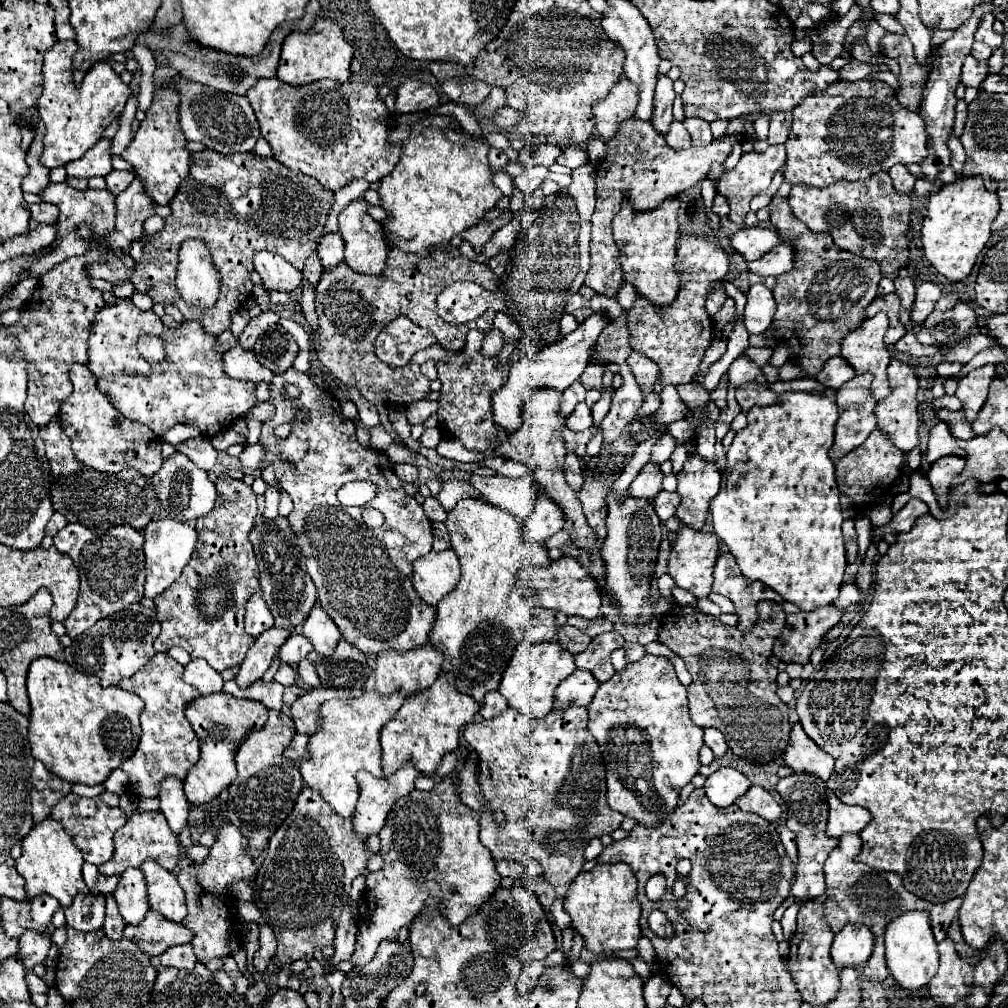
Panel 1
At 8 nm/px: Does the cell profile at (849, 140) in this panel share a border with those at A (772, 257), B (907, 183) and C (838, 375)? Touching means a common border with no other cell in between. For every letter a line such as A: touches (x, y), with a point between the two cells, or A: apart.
A: apart
B: touches (895, 164)
C: apart

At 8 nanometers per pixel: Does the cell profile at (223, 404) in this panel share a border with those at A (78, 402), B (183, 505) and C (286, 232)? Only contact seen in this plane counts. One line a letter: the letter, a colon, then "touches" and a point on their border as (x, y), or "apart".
A: touches (116, 407)
B: apart
C: touches (202, 326)

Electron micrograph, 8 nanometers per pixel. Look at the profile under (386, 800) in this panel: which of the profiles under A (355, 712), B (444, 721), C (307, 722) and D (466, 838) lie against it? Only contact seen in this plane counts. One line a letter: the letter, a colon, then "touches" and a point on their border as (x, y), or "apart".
A: touches (358, 786)
B: touches (402, 767)
C: apart
D: touches (392, 807)

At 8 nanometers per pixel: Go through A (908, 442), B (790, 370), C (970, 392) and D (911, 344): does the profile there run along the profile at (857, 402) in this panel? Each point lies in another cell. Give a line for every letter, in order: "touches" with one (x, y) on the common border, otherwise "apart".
A: touches (874, 416)
B: apart
C: apart
D: apart

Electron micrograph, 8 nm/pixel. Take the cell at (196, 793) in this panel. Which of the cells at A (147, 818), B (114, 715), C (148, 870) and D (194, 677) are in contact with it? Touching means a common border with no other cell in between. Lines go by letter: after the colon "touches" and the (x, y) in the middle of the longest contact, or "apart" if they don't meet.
A: apart
B: apart
C: apart
D: touches (211, 693)

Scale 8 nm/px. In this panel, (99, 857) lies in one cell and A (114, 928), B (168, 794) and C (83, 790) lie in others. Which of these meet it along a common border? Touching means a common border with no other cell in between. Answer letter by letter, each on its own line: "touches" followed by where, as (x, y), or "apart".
A: apart
B: apart
C: touches (84, 797)

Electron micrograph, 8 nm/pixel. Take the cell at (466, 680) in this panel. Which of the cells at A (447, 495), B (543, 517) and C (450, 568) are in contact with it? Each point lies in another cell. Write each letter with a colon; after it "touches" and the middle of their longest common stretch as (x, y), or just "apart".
A: touches (464, 499)
B: touches (523, 538)
C: touches (459, 576)

